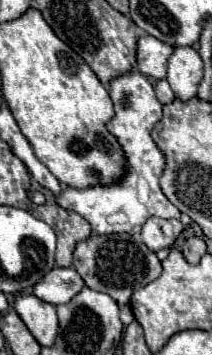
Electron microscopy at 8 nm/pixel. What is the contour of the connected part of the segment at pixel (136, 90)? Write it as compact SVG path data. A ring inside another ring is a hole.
M130 71L122 77L116 77L110 83L110 97L112 97L116 115L108 121L106 127L112 135L118 137L126 153L130 173L124 175L120 183L114 183L108 187L88 187L88 189L68 187L56 199L58 205L82 215L92 225L92 229L98 231L100 235L122 233L122 231L136 235L140 233L142 225L150 217L180 219L180 211L164 197L158 185L158 179L166 161L150 137L152 127L162 119L162 103L156 99L152 83L142 73Z

